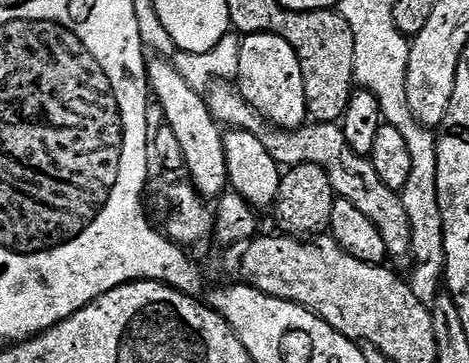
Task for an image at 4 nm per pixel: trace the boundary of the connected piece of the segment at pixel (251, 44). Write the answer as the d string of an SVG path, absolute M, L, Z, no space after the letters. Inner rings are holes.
M273 33L247 34L240 41L240 52L236 54L235 80L244 98L257 111L268 109L268 113L276 117L276 113L288 113L288 105L296 105L296 117L308 117L302 67L294 47L290 47L286 39Z

